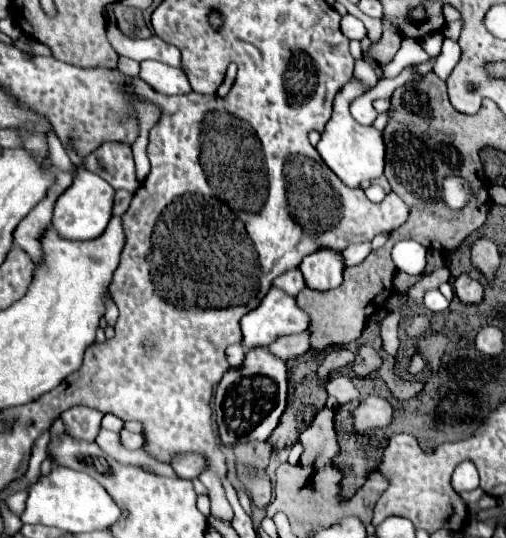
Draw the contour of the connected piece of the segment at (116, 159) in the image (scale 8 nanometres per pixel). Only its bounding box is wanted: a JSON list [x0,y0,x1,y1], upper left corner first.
[85,142,139,192]

